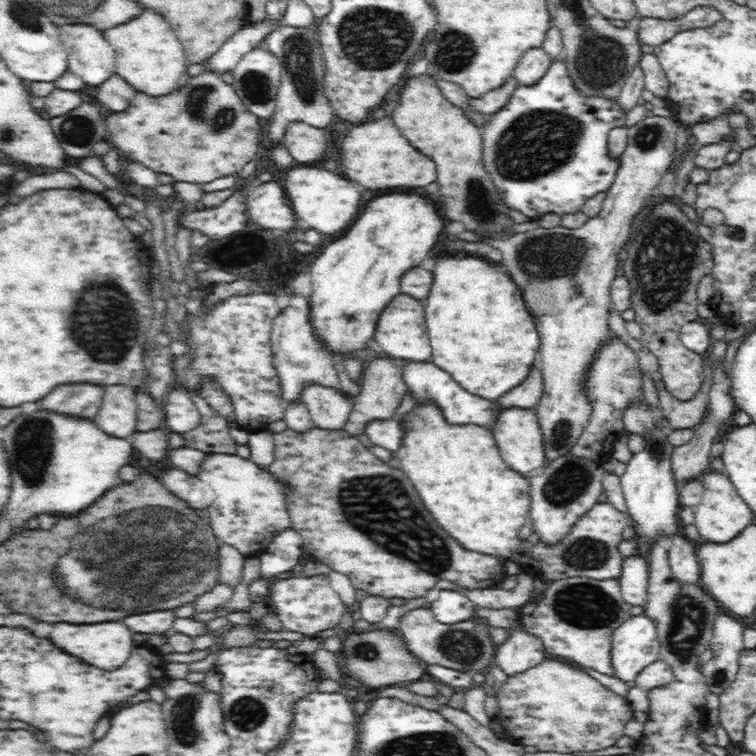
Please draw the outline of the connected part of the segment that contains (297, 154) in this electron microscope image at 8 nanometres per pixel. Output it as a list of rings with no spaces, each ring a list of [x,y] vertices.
[[[299,121],[286,123],[281,143],[284,144],[296,164],[308,164],[322,158],[328,148],[330,130],[319,129]]]

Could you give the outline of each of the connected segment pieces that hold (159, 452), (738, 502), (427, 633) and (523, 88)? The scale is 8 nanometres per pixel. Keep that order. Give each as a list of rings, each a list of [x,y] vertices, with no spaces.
[[[153,428],[145,431],[131,432],[126,438],[141,457],[160,460],[167,455],[168,431],[166,428]]]
[[[706,469],[697,476],[697,479],[702,481],[704,490],[702,500],[693,506],[700,540],[716,544],[732,541],[752,522],[753,512],[746,502],[743,502],[742,496],[734,488],[734,483],[730,482],[730,478],[727,478],[724,472]]]
[[[418,605],[404,613],[395,629],[403,638],[408,650],[416,655],[424,665],[441,666],[456,671],[474,671],[475,673],[490,664],[496,655],[494,644],[484,632],[484,622],[442,623],[434,617],[430,606]]]
[[[554,57],[546,74],[536,84],[519,84],[511,93],[506,106],[492,114],[483,126],[483,164],[500,192],[501,201],[510,210],[518,210],[526,218],[553,212],[560,217],[581,214],[586,200],[607,191],[618,174],[620,156],[608,151],[608,134],[618,125],[625,124],[625,112],[617,98],[586,95],[574,86],[566,61]]]

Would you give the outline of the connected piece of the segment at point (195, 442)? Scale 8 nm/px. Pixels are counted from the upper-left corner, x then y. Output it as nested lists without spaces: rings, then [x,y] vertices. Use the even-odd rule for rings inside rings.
[[[200,394],[192,396],[195,407],[198,408],[201,421],[188,432],[182,433],[184,446],[201,450],[205,453],[220,453],[236,455],[238,442],[230,440],[230,432],[226,432],[226,424],[206,408],[206,400]]]

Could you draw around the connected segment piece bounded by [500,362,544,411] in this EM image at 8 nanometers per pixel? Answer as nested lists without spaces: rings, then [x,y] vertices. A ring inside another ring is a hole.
[[[532,364],[528,378],[520,384],[520,388],[514,387],[508,393],[500,397],[500,411],[509,408],[519,408],[524,411],[536,408],[540,397],[544,392],[544,375],[542,371]]]

